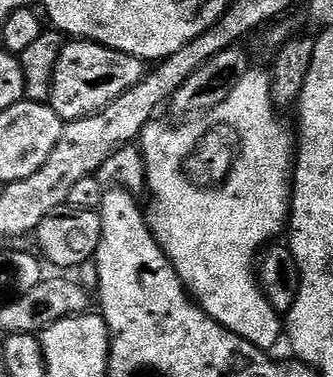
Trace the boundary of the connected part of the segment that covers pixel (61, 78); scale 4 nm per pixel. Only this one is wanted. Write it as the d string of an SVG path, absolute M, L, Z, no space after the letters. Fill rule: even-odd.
M75 39L63 42L60 61L56 61L54 88L50 91L48 100L52 109L64 121L83 119L103 111L120 93L132 89L145 77L147 64L128 53L114 51L90 39Z

